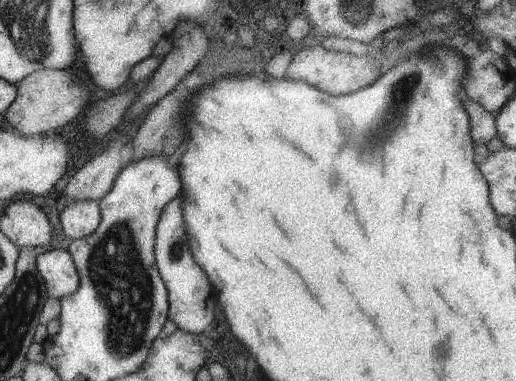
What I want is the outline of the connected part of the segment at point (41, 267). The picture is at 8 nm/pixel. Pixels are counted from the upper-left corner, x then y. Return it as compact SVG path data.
M51 248L39 253L36 267L46 286L47 298L60 299L77 290L78 272L71 255L66 250Z

